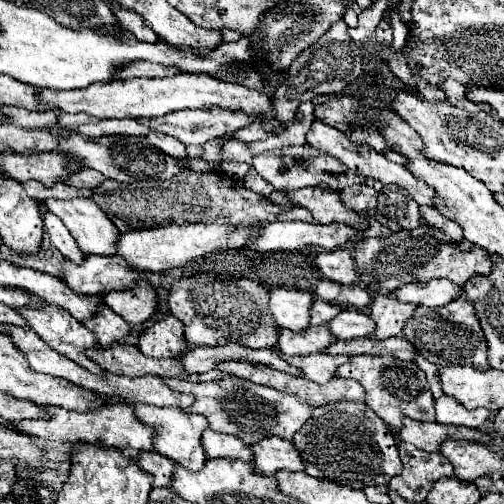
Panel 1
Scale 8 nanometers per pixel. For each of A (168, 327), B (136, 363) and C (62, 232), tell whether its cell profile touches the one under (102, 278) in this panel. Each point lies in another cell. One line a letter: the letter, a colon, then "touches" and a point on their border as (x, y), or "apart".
A: apart
B: apart
C: touches (74, 261)

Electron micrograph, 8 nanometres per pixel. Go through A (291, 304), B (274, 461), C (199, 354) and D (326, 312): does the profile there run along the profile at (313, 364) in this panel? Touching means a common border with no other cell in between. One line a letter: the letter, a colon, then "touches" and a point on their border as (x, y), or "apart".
A: apart
B: apart
C: touches (292, 365)
D: apart

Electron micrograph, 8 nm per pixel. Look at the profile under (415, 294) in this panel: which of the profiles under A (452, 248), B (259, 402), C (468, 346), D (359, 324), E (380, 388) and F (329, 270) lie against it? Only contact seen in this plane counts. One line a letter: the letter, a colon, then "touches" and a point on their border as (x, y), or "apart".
A: touches (427, 281)
B: apart
C: touches (439, 305)
D: apart
E: apart
F: apart

